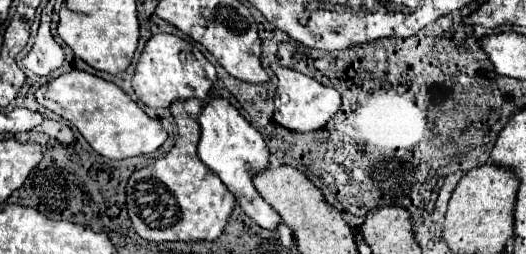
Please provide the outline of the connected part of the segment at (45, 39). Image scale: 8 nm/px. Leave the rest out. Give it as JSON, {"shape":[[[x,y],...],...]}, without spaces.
{"shape":[[[49,23],[39,25],[39,33],[35,37],[35,43],[29,51],[29,55],[23,59],[23,67],[33,71],[35,75],[49,75],[55,69],[59,69],[65,61],[63,49],[55,43]]]}

